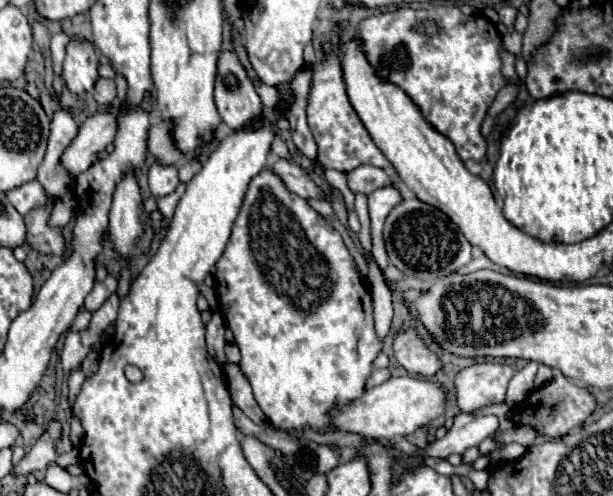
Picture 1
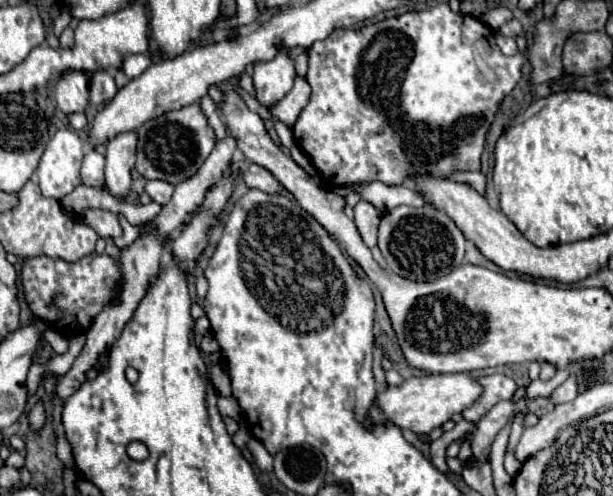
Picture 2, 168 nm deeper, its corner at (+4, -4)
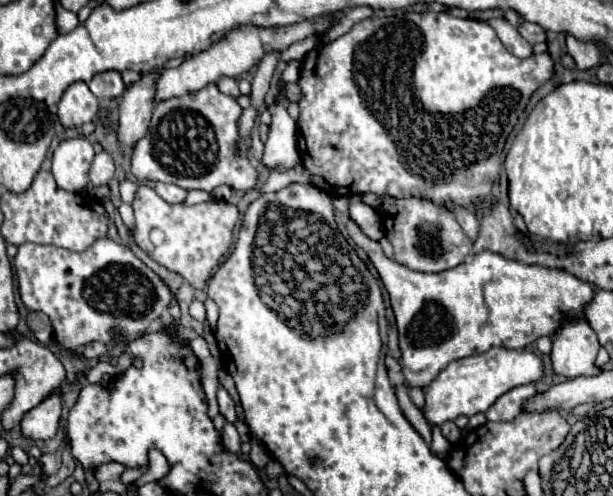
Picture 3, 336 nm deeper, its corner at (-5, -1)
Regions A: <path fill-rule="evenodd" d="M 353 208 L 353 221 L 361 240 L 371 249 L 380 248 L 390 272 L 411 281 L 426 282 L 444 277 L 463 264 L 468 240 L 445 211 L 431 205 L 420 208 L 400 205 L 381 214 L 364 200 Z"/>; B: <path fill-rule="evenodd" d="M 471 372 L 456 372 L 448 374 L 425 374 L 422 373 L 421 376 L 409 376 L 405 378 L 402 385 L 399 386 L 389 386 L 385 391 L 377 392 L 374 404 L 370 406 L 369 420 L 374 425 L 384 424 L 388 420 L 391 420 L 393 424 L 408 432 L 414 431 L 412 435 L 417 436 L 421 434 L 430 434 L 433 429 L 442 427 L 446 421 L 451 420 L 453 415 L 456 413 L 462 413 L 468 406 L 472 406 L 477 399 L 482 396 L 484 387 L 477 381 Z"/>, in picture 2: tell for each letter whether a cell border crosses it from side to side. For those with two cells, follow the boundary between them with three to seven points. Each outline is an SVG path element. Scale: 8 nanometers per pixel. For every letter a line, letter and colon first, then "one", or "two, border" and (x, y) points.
A: two, border (381, 214), (376, 235), (376, 246)
B: one

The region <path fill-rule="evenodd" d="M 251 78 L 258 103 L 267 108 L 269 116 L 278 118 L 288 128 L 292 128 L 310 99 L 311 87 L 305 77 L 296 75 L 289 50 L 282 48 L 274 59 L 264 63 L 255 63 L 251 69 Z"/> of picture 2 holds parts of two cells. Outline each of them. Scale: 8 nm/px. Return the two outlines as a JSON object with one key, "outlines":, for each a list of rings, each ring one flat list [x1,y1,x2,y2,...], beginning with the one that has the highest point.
{"outlines":[[[282,48,274,59,264,63,255,63,252,66,251,78,255,98,260,105,270,110,289,93,296,77,289,50]],[[305,77,294,78,292,89,286,96,268,110,268,115,276,117,288,128,292,128,302,109,306,107,310,99,311,87]]]}

